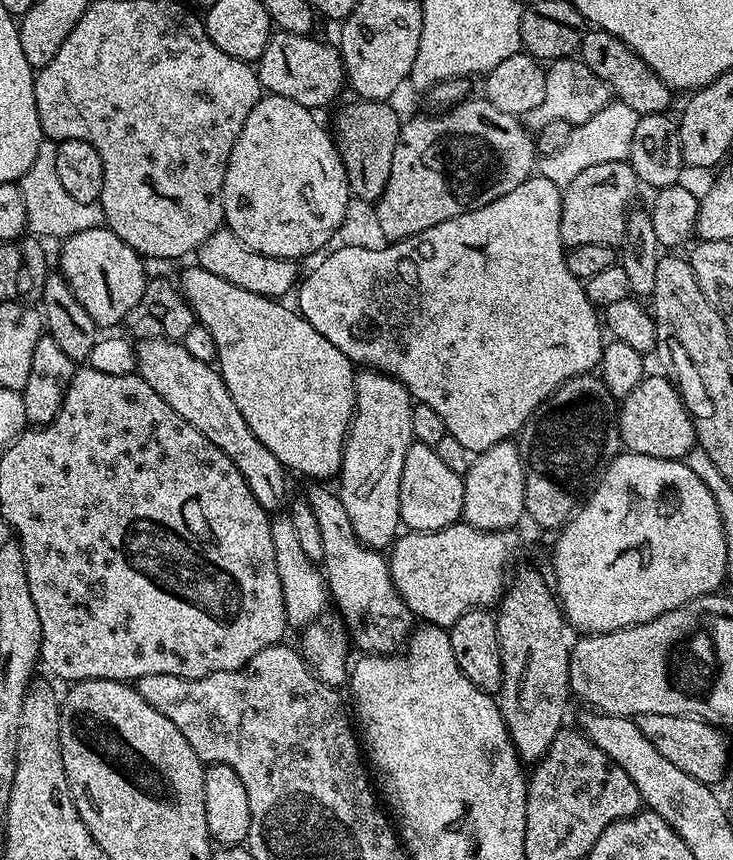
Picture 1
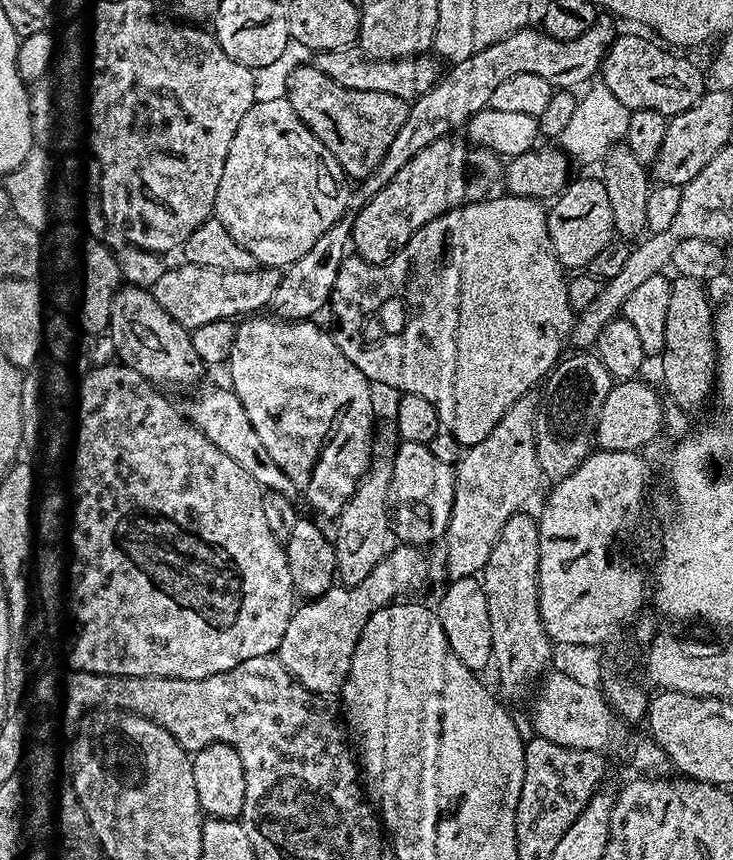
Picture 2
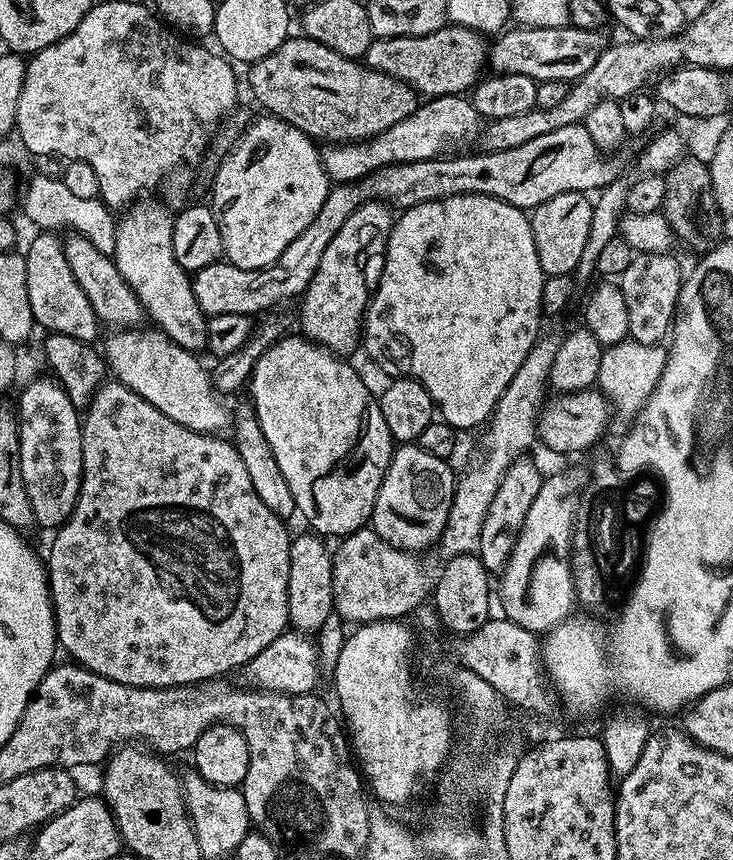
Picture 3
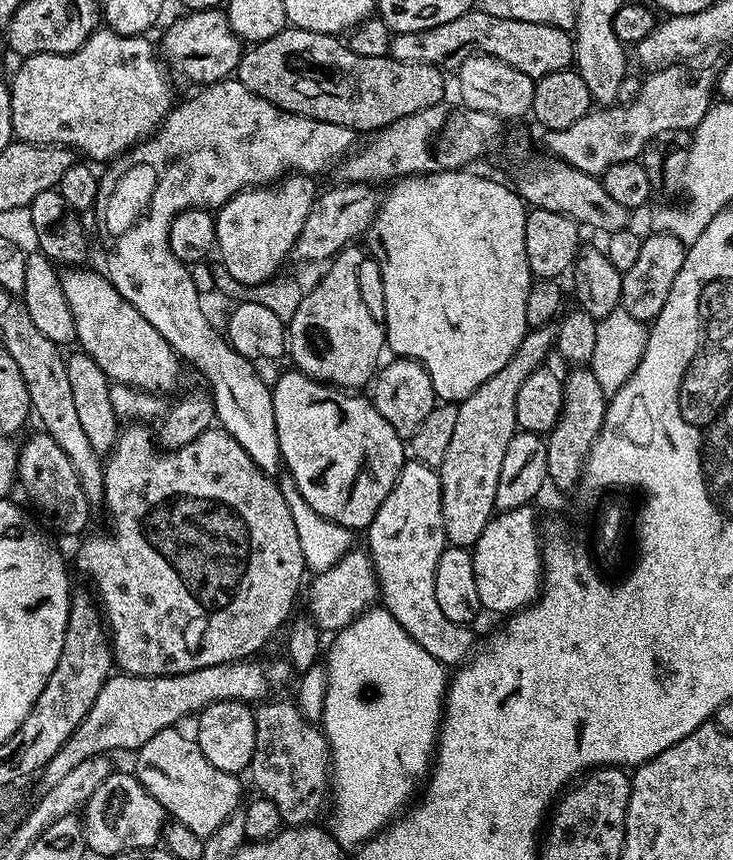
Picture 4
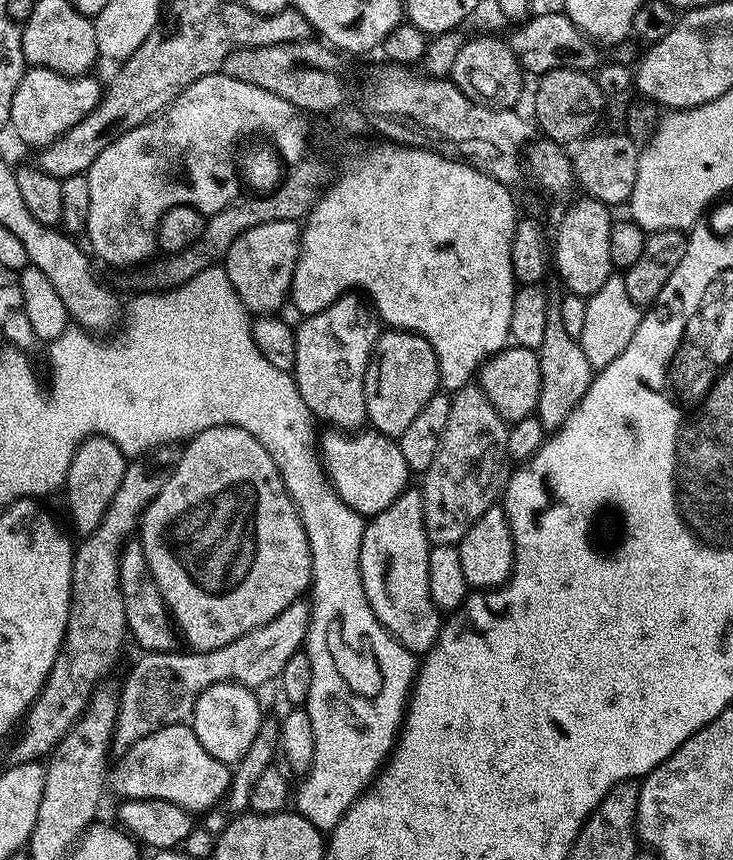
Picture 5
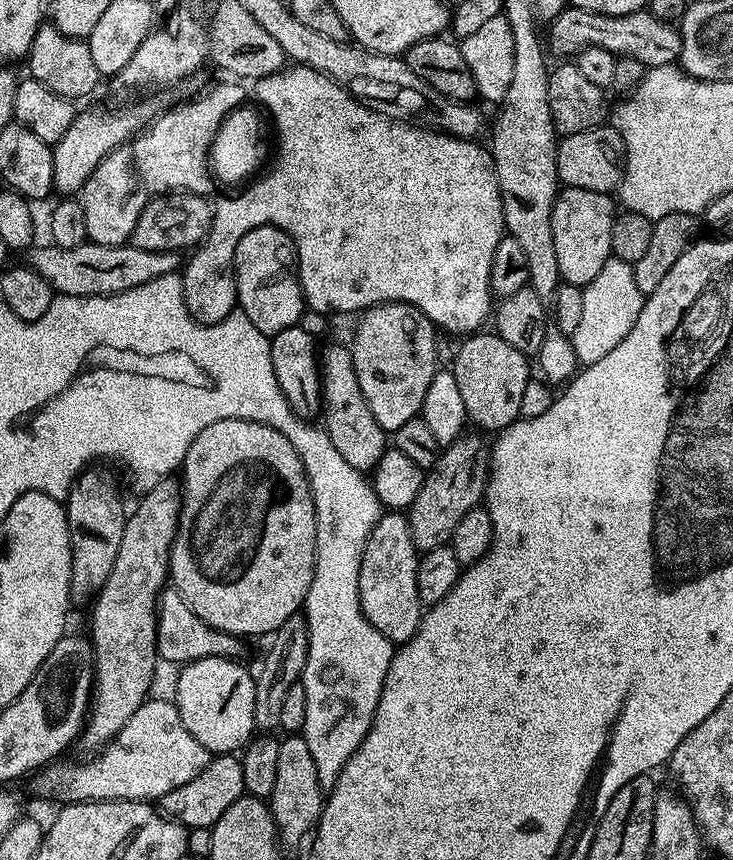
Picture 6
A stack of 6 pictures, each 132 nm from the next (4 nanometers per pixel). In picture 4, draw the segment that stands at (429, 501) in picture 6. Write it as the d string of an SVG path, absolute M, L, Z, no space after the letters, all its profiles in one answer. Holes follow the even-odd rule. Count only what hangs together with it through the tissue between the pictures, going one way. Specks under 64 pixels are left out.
M552 324L533 328L522 338L518 350L498 370L498 374L480 381L478 390L459 401L458 419L446 458L438 469L442 482L442 522L447 543L454 548L471 549L478 542L478 534L497 511L498 474L502 471L502 458L510 438L518 431L516 426L516 399L522 382L530 378L535 368L541 367L544 360L556 347L556 329Z

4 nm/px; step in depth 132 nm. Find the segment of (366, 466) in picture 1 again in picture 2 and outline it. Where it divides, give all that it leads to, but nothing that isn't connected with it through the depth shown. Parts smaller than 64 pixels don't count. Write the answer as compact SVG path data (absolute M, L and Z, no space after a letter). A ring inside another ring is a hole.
M377 435L375 437L375 452L372 458L372 465L369 466L368 473L360 480L360 485L348 500L348 505L341 510L338 519L335 521L335 524L337 523L336 536L334 532L336 575L339 583L345 588L358 586L372 573L374 566L378 566L378 562L382 562L382 558L386 558L394 547L394 533L390 515L390 497L392 494L392 475L394 474L394 462L392 459L396 457L397 445L395 443L392 444L393 437L391 435L389 436Z

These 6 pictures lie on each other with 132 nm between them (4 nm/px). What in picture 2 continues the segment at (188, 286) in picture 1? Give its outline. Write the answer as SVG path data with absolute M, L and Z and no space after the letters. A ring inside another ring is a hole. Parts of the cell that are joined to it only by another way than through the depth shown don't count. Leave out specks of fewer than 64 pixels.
M253 314L236 324L234 346L227 363L228 372L232 375L232 393L238 402L242 402L242 410L246 410L246 418L250 418L270 458L282 466L282 474L294 482L302 496L304 492L309 506L317 512L317 517L339 517L372 465L373 385L362 374L362 370L358 370L358 366L346 358L331 331L323 332L316 322L300 320L292 323L268 314Z

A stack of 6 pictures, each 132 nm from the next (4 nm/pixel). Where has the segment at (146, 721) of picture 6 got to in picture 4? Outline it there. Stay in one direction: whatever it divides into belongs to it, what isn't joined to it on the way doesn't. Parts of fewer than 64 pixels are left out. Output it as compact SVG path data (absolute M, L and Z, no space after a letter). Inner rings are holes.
M176 726L167 728L142 745L135 753L134 775L175 823L206 837L214 834L214 830L218 830L218 826L222 826L222 822L241 807L241 777L235 772L218 770L218 766L202 754L195 739L191 735L183 736L180 730Z

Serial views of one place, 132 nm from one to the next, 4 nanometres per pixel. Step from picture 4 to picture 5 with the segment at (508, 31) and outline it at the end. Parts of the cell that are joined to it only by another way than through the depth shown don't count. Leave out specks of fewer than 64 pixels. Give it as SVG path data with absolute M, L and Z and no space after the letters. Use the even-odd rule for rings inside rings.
M563 11L554 14L542 14L541 16L529 15L512 32L512 37L507 37L508 49L516 56L521 69L533 77L539 78L555 68L573 68L579 72L591 73L601 67L601 49L597 47L586 33L578 30L569 16Z

